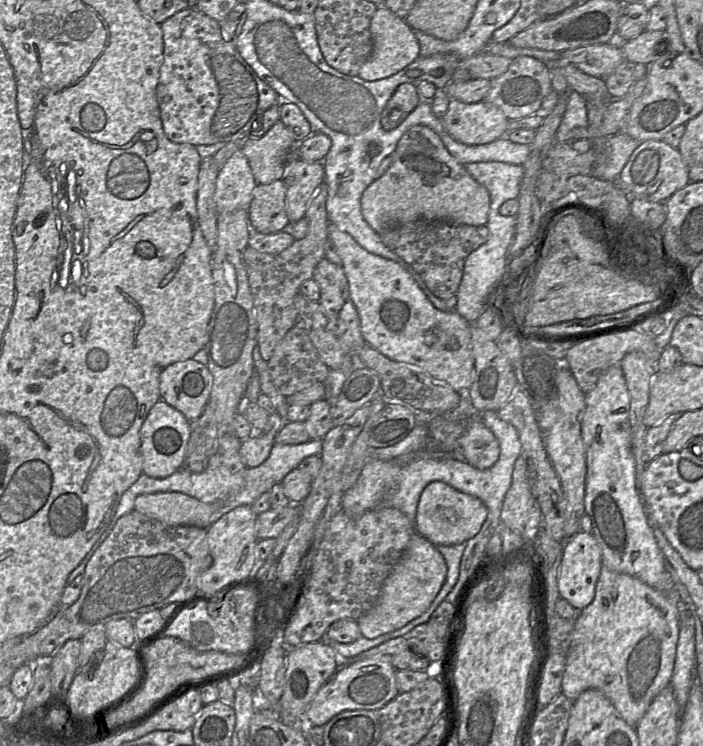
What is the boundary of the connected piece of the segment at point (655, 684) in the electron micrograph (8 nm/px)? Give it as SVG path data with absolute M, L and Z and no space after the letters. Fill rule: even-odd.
M602 565L593 601L577 612L566 654L561 691L573 702L588 689L601 691L630 726L635 727L653 699L670 684L679 637L681 604L675 593L661 592L640 579Z

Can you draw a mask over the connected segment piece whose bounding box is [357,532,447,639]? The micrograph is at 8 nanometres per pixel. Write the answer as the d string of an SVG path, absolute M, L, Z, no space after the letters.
M414 532L399 562L384 581L375 604L357 620L362 636L377 638L422 615L440 591L446 575L447 565L437 546Z

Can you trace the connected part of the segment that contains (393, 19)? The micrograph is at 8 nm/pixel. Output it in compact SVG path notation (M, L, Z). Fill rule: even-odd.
M378 6L370 24L374 40L371 57L361 66L358 77L376 81L392 76L403 70L420 56L420 46L413 29L402 19L384 6Z

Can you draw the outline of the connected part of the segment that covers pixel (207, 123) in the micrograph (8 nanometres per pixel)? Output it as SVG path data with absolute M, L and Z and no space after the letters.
M188 7L166 19L161 24L161 28L163 33L164 57L160 68L160 77L157 86L157 99L163 130L171 141L175 143L191 144L193 146L228 142L237 142L241 144L245 139L250 137L253 132L260 129L263 113L271 106L282 103L283 98L257 76L255 71L241 57L236 47L223 39L223 33L218 21L200 12L195 7Z

